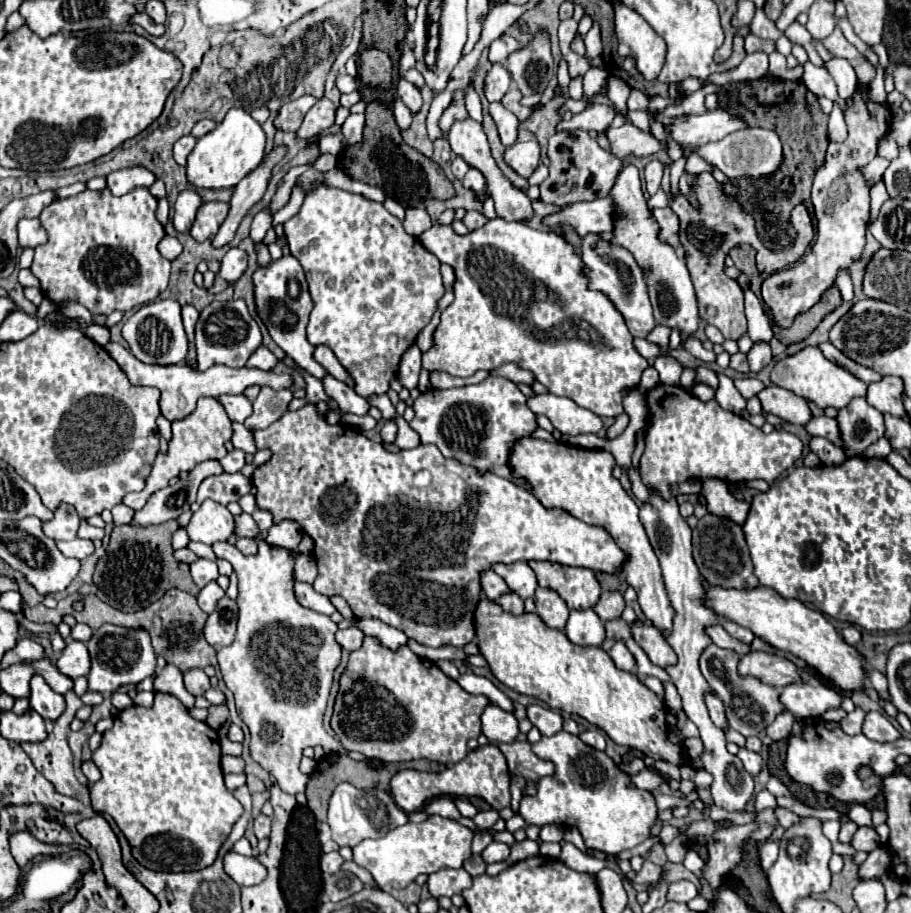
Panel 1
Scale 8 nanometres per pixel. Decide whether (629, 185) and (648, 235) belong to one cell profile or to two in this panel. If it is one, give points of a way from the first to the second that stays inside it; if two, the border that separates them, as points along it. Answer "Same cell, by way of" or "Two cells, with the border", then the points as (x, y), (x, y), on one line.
Same cell, by way of (639, 209)

